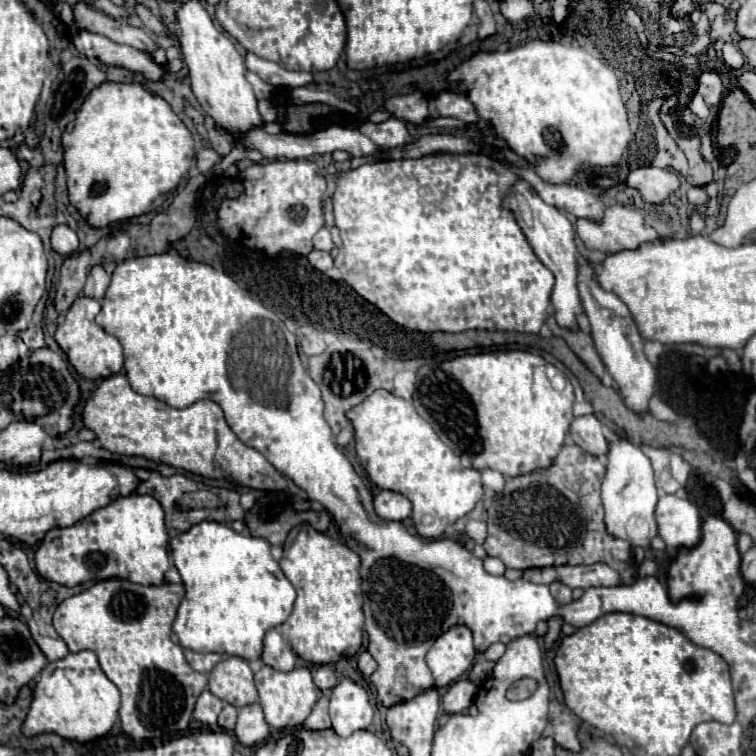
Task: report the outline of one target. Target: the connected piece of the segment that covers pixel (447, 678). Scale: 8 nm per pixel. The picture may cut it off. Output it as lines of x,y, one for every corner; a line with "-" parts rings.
453,626
441,634
427,652
427,664
435,676
435,686
445,688
459,680
473,666
475,650
467,626

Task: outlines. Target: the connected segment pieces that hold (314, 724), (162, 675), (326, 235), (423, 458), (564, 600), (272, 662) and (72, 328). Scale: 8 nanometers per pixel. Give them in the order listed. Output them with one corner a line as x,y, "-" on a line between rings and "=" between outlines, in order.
321,696
313,708
313,712
307,716
305,728
311,730
323,730
323,728
331,728
331,720
329,720
329,698
=
101,580
91,588
65,598
53,616
53,626
57,634
65,640
71,652
93,650
99,656
101,670
121,692
121,728
127,736
135,740
159,738
165,734
187,730
197,696
207,686
207,676
195,672
185,660
183,648
171,640
171,626
177,616
177,608
185,596
183,584
163,582
159,586
143,586
131,580
=
321,228
315,238
313,238
313,246
317,250
323,250
323,252
331,252
333,250
333,244
331,244
331,232
327,228
=
377,390
349,414
355,428
355,450
373,484
407,496
413,504
413,522
421,538
441,538
455,520
467,516
483,498
481,474
463,468
453,450
429,428
409,400
=
553,582
551,586
551,592
553,592
553,598
559,602
559,604
569,604
573,598
571,598
571,588
559,584
559,582
=
271,628
265,638
263,638
263,654
261,654
263,662
271,668
277,668
277,670
283,670
283,672
289,672
295,668
295,652
287,646
287,642
281,638
281,634
=
81,296
69,308
65,322
61,322
55,330
55,340
61,346
61,350
67,354
71,366
79,376
87,380
107,378
123,370
123,348
119,340
95,324
95,316
99,314
99,310
101,310
101,304
97,300

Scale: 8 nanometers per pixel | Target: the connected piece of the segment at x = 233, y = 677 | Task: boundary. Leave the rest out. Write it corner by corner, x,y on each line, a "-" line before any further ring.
229,656
211,670
209,690
237,708
259,699
253,684
253,670
249,668
249,662
239,656

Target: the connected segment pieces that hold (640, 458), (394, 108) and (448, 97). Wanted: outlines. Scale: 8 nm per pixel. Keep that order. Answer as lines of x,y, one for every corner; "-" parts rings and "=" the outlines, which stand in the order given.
629,440
611,442
609,444
609,456
607,456
607,474
603,480
603,508
605,508
605,526
607,532
615,538
631,542
631,546
649,548
651,540
657,536
657,520
655,520
655,508
657,508
657,486
653,478
653,468
649,458
641,452
639,446
631,444
=
407,94
407,96
389,98
385,102
385,108
393,112
395,118
401,118
407,122
421,124
427,118
427,100
423,98
423,94
=
441,92
429,102
429,114
431,118
437,116
451,116
461,122
477,122
479,114
475,106
469,102
467,96
457,96
453,92

